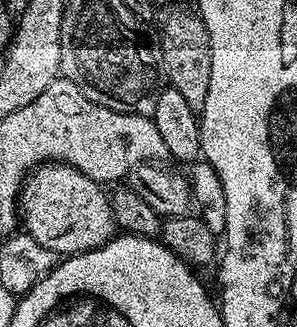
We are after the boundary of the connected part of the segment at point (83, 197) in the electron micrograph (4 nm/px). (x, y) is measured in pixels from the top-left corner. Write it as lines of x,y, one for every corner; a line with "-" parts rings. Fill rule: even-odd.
45,162
33,168
22,192
23,231
32,236
34,242
46,246
46,250
57,254
89,252
117,235
109,193
96,180
69,164

